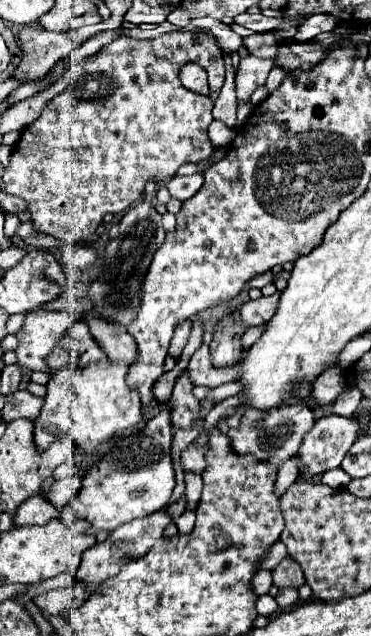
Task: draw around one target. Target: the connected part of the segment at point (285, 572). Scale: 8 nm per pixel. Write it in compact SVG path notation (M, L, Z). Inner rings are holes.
M286 557L274 571L272 571L272 579L274 579L274 585L278 587L300 587L306 583L304 575L300 573L300 565L294 563L294 559Z

